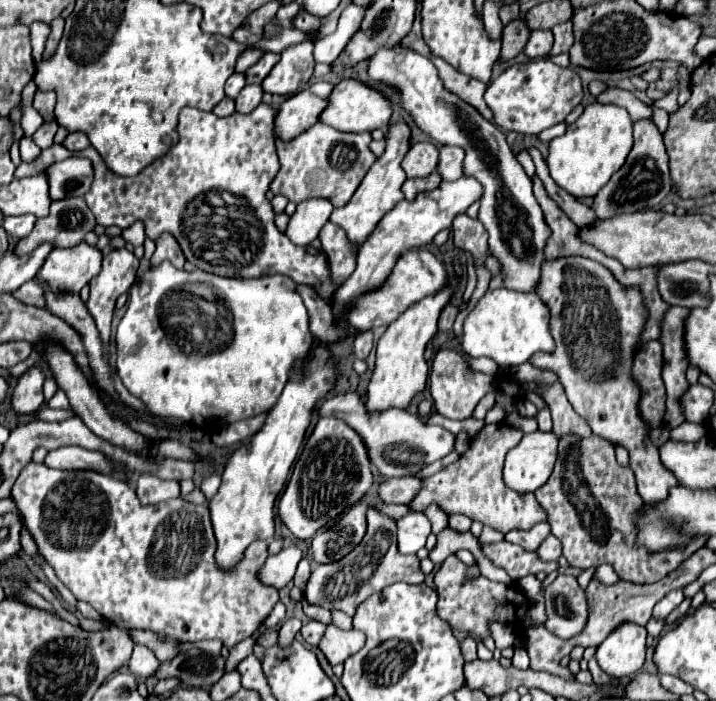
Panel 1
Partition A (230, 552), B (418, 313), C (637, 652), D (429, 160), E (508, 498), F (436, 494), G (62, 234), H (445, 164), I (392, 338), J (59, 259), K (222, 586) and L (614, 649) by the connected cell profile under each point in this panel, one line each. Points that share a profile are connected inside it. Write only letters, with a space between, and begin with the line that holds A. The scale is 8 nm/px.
A
B I
C L
D
E F
G
H
J
K

